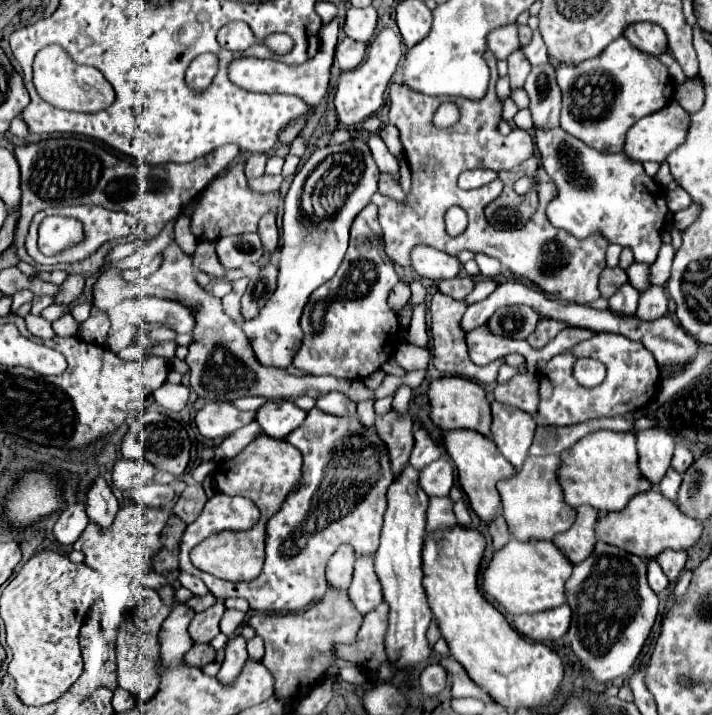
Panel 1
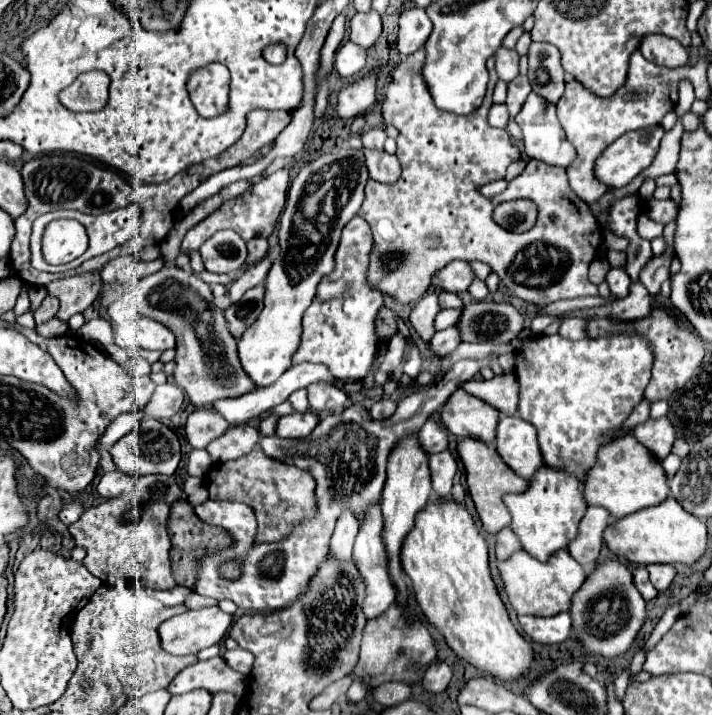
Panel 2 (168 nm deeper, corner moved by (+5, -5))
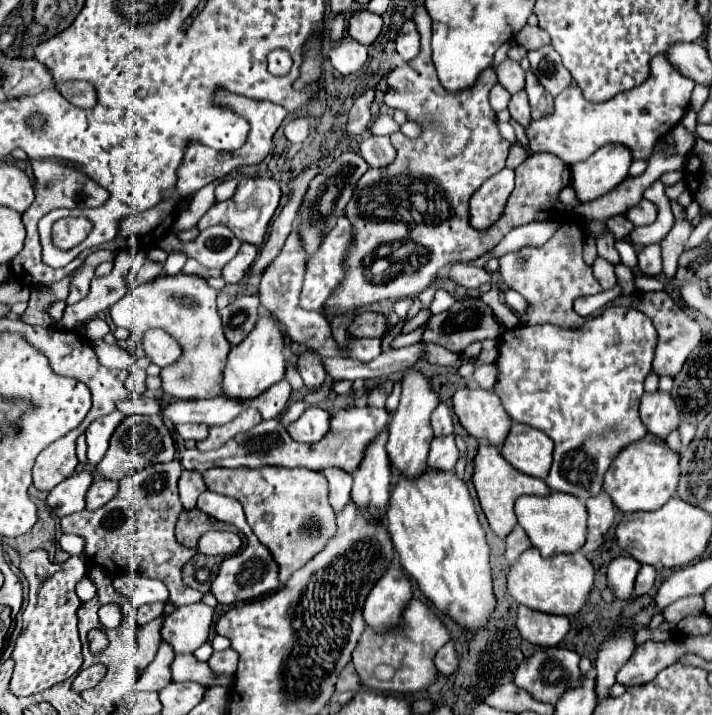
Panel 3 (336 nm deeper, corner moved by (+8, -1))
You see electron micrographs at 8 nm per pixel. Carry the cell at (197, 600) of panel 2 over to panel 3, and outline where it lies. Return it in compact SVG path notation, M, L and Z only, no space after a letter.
M178 459L140 469L120 481L118 495L104 507L94 511L84 509L62 519L64 533L74 533L86 539L84 551L92 563L104 567L110 573L110 577L134 573L164 581L174 607L198 603L202 599L200 591L184 585L180 571L182 565L194 555L194 551L182 547L174 537L174 525L182 511L176 487L180 473L182 465Z

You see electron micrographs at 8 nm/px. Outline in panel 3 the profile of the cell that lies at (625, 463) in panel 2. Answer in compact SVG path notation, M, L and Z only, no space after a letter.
M646 435L644 439L636 441L636 445L628 445L628 449L622 449L612 459L612 465L604 475L604 491L612 497L612 503L622 513L660 509L676 491L680 477L678 459L680 457L670 451L664 441Z

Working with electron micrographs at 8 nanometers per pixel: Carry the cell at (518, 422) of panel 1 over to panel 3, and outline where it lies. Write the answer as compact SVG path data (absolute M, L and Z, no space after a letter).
M514 423L500 453L518 471L546 479L552 463L552 447L554 443L548 435L532 429L530 425Z

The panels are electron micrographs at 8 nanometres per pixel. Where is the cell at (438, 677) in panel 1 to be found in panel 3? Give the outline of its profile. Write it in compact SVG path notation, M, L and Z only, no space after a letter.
M446 643L434 657L434 665L440 675L452 675L458 669L458 657L454 651L454 643Z

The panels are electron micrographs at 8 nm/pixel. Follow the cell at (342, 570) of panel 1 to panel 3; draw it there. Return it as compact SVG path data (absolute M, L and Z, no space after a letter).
M324 469L322 471L324 477L328 479L328 485L330 485L330 493L328 493L328 499L330 499L330 505L334 509L334 513L342 513L344 511L344 505L348 505L350 501L350 489L352 489L352 477L340 469Z

